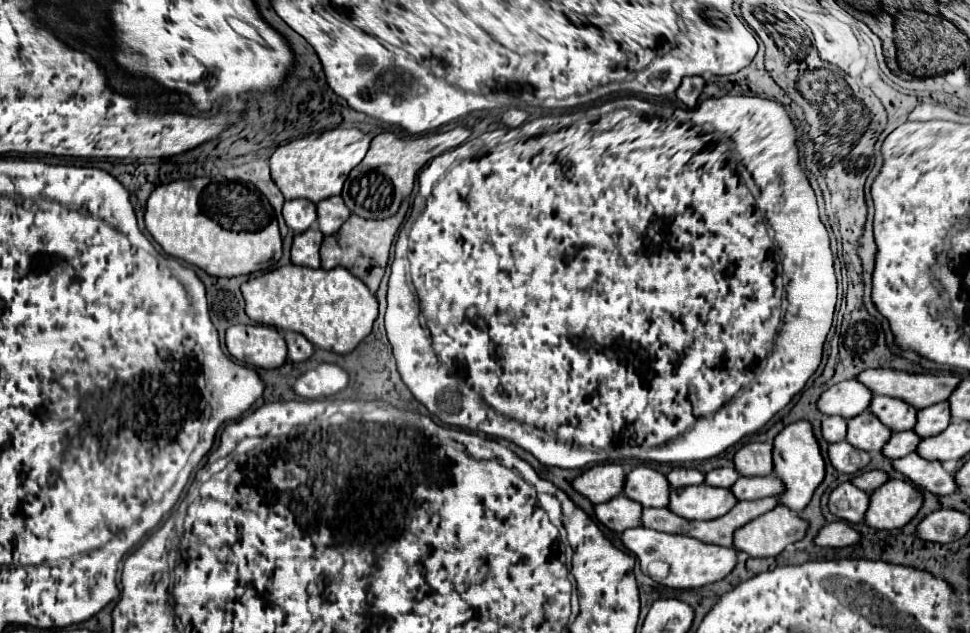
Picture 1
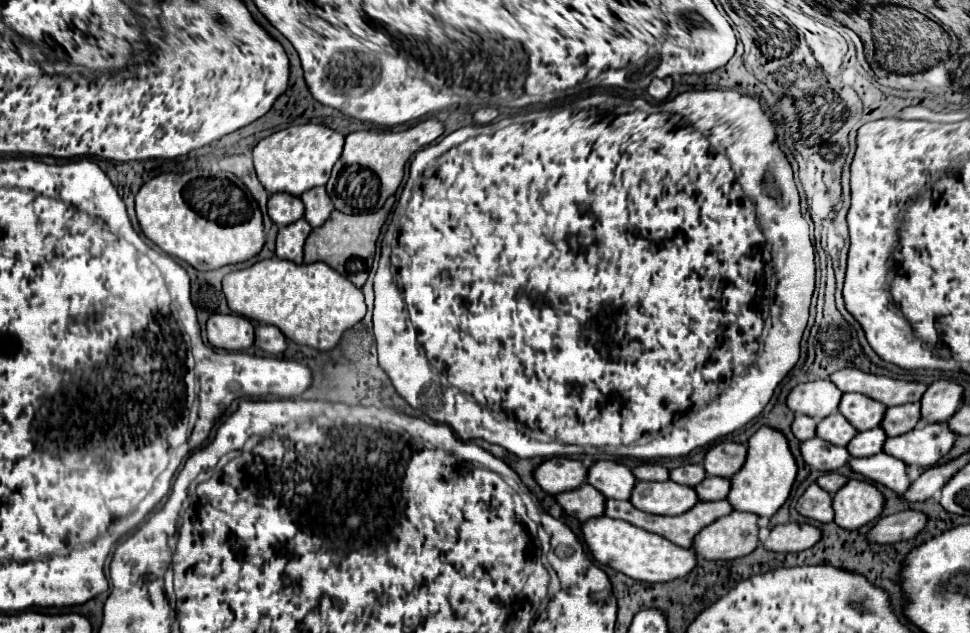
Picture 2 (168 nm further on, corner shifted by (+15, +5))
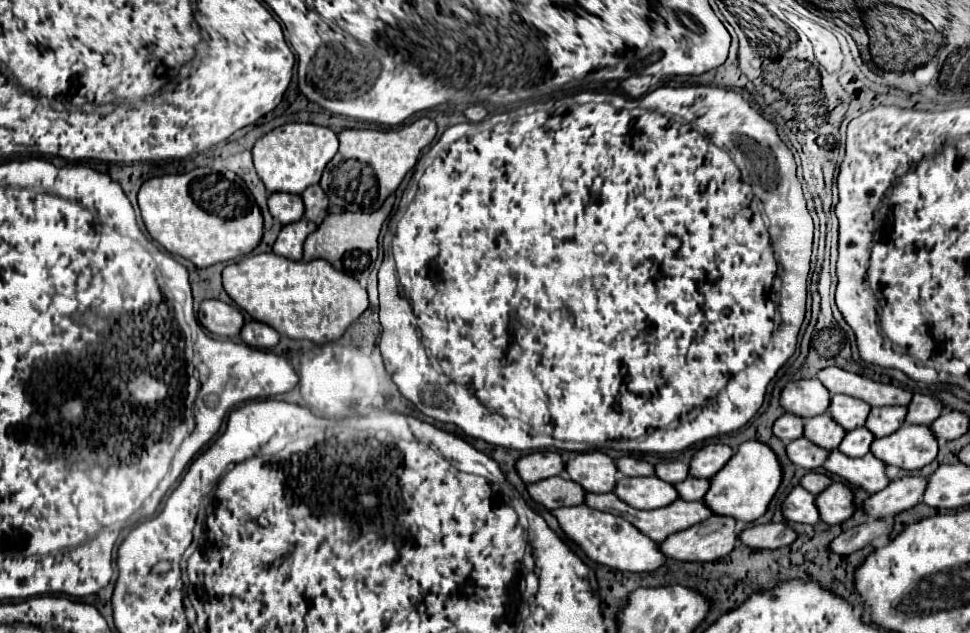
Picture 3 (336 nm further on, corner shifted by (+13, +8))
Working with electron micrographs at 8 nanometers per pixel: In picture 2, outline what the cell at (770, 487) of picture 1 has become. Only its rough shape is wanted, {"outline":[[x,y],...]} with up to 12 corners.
{"outline":[[708,476],[694,486],[700,500],[724,500],[730,480]]}

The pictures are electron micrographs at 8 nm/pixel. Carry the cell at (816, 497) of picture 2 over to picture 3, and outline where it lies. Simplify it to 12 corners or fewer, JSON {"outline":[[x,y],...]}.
{"outline":[[794,487],[782,503],[788,523],[818,523],[814,495]]}

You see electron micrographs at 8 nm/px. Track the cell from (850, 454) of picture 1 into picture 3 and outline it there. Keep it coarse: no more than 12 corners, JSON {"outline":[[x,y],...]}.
{"outline":[[800,437],[786,445],[798,467],[818,469],[828,451]]}

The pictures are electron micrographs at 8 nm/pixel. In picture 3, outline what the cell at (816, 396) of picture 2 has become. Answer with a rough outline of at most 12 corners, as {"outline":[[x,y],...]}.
{"outline":[[816,379],[786,383],[780,405],[802,419],[828,411],[830,393]]}

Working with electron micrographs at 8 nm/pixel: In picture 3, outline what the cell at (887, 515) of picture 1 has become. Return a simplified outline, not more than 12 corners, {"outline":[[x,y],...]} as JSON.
{"outline":[[846,483],[816,495],[820,521],[840,525],[854,513]]}

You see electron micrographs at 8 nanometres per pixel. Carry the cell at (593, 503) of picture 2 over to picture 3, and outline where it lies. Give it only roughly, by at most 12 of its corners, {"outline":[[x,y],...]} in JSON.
{"outline":[[566,477],[526,483],[546,509],[584,503],[584,489]]}

